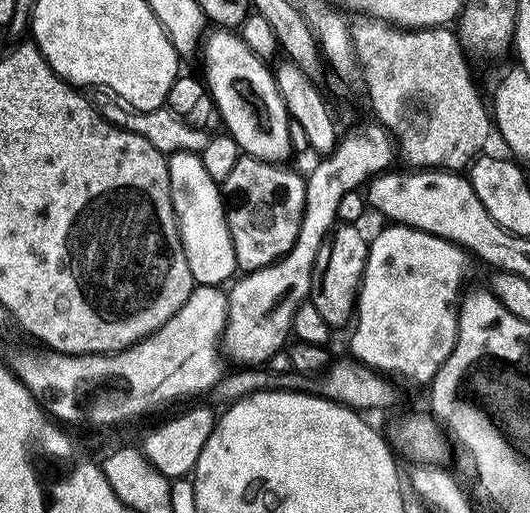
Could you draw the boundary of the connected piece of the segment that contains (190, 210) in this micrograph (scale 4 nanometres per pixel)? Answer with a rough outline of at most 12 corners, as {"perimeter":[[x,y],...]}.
{"perimeter":[[200,154],[169,158],[171,200],[197,286],[239,267],[222,183]]}

